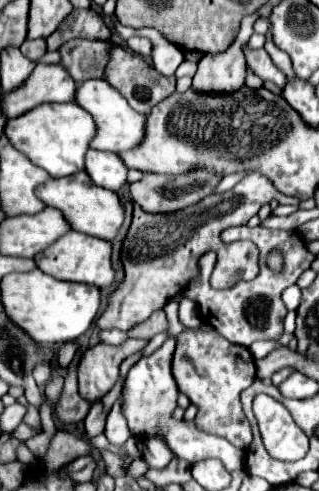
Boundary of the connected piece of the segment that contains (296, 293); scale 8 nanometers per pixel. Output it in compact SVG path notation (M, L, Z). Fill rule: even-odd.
M289 286L283 292L283 302L285 302L287 310L297 310L297 306L301 302L301 290L299 290L299 286Z

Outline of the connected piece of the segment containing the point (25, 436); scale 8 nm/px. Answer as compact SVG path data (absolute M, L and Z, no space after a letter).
M25 422L13 432L13 438L17 438L17 440L21 440L21 442L25 442L25 440L29 440L29 438L33 438L33 436L40 433L40 429L32 428L31 426L27 426Z

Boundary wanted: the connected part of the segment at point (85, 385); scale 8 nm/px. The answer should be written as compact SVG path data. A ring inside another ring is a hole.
M129 338L125 344L121 346L109 346L99 342L97 346L89 348L77 368L78 389L81 397L85 400L101 400L103 394L107 394L107 390L113 388L113 384L117 382L119 376L119 364L143 350L147 344L147 340L135 340Z

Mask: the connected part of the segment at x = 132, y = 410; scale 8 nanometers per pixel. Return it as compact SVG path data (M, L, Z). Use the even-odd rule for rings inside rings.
M175 338L167 340L151 356L143 356L129 370L129 376L127 376L125 386L123 386L121 412L125 414L125 420L129 424L131 436L133 438L143 438L145 436L147 440L149 438L161 438L167 444L167 448L177 458L189 462L191 466L197 464L199 460L219 458L229 472L241 470L243 468L243 460L245 460L245 452L243 450L231 446L221 436L211 436L209 432L203 432L201 428L197 428L197 424L193 424L193 420L175 420L173 418L173 410L177 408L177 396L179 396L175 378L171 374L173 350L175 350Z

